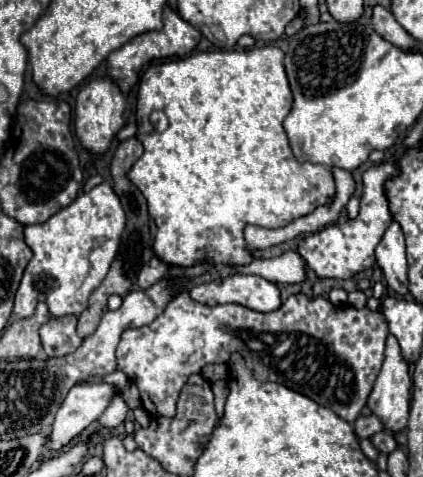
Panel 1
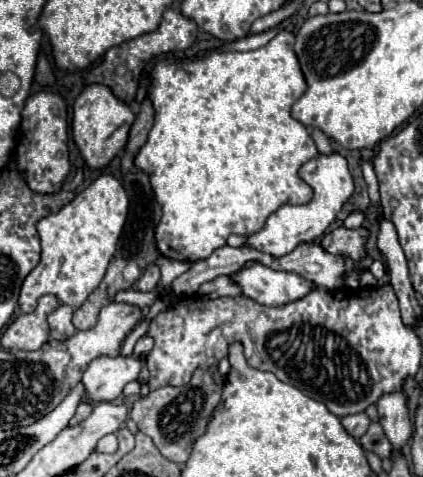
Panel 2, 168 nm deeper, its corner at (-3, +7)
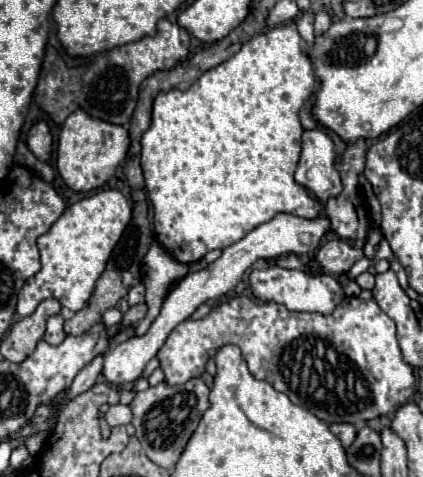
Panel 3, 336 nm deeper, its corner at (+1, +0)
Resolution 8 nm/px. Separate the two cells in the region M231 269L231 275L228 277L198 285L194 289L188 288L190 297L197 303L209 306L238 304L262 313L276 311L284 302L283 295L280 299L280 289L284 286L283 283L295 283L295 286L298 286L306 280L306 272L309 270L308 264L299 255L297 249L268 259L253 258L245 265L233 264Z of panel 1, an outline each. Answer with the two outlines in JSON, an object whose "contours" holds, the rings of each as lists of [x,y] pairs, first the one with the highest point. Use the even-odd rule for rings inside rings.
{"contours":[[[[297,249],[282,255],[260,259],[253,258],[245,265],[231,265],[232,271],[246,275],[259,275],[268,281],[284,286],[283,283],[303,283],[307,278],[308,264]]],[[[230,272],[228,277],[188,288],[190,297],[197,303],[216,306],[238,304],[252,311],[276,311],[283,305],[284,297],[280,299],[281,285],[273,283],[259,275],[246,275]]]]}

